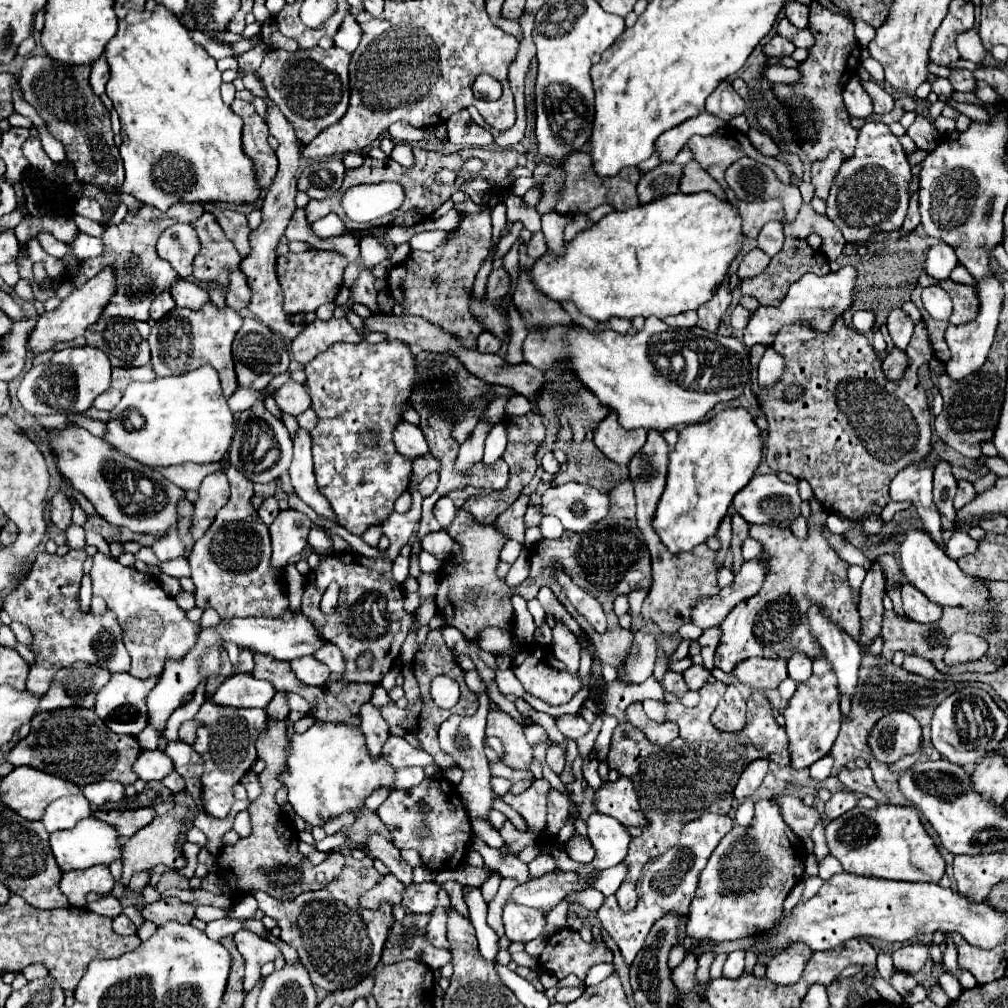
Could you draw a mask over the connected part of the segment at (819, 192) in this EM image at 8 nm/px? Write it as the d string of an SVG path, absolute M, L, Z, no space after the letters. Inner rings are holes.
M835 150L835 152L831 152L825 160L813 162L811 182L813 182L813 186L815 186L815 196L827 198L827 192L829 192L829 188L831 188L831 184L833 184L835 174L839 172L843 160L845 160L843 152Z

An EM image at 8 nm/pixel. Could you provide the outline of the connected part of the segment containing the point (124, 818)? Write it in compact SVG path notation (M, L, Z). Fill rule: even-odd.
M137 808L137 810L97 810L93 816L101 818L107 824L113 824L121 838L131 838L137 830L147 826L155 818L155 808Z

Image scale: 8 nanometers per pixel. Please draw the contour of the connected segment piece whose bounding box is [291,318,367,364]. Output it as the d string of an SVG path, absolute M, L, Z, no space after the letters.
M331 318L331 320L313 320L291 344L293 358L299 364L307 364L319 352L325 352L331 344L337 342L363 342L363 334L367 330L353 328L347 318Z

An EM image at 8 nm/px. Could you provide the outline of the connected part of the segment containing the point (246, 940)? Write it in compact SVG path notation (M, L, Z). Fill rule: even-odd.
M249 930L237 932L235 944L245 960L245 984L243 986L245 986L245 992L251 992L251 988L261 978L261 972L259 972L261 966L265 962L273 962L277 956L281 956L281 950L275 944L271 944L269 940L263 940Z

